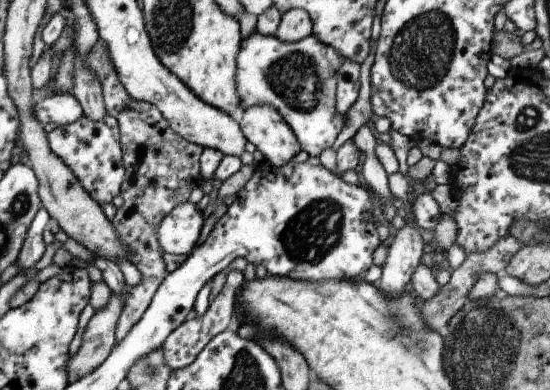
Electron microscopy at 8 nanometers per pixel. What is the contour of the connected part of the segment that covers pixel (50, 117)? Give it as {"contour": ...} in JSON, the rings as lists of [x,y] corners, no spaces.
{"contour":[[[54,93],[51,97],[46,96],[43,100],[36,101],[31,107],[31,113],[35,121],[39,121],[39,125],[55,123],[61,127],[79,119],[83,112],[81,105],[73,96]]]}

